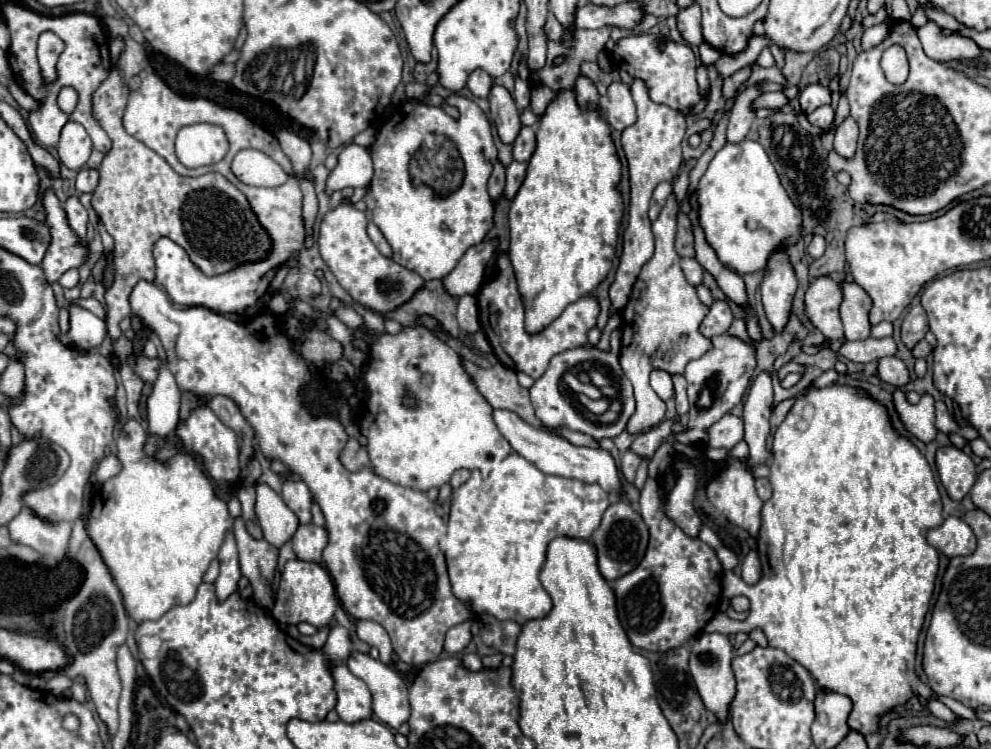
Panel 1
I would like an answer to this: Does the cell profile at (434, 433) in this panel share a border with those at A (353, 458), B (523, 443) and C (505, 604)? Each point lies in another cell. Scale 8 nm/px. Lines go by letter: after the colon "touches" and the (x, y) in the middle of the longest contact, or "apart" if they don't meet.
A: touches (368, 457)
B: touches (500, 431)
C: touches (497, 463)

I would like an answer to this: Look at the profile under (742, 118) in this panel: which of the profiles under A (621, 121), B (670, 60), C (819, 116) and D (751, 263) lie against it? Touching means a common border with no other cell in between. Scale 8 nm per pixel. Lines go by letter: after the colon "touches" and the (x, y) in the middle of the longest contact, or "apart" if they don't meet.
A: apart
B: apart
C: apart
D: touches (736, 142)

